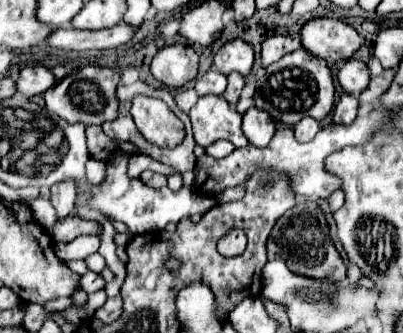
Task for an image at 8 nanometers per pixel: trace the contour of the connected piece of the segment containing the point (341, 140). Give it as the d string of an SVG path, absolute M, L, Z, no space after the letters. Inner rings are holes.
M370 111L366 115L358 115L358 119L348 127L344 127L344 125L324 127L322 131L318 131L316 139L310 143L298 143L294 139L292 127L284 125L284 127L276 129L276 135L272 137L270 145L264 149L246 145L246 147L236 149L232 155L228 155L224 159L214 159L208 155L198 157L196 169L194 169L194 175L196 175L194 187L198 191L202 191L204 195L218 197L222 193L222 189L242 185L246 179L250 179L254 175L256 169L268 169L268 171L278 171L278 173L288 177L290 189L294 191L297 204L305 201L305 199L312 199L312 201L314 199L326 199L332 191L338 189L338 179L334 179L334 175L326 175L324 159L330 153L334 153L346 145L362 143L362 139L368 139L368 135L372 131L378 131L378 125L382 125L382 123L384 123L384 113L382 111Z

